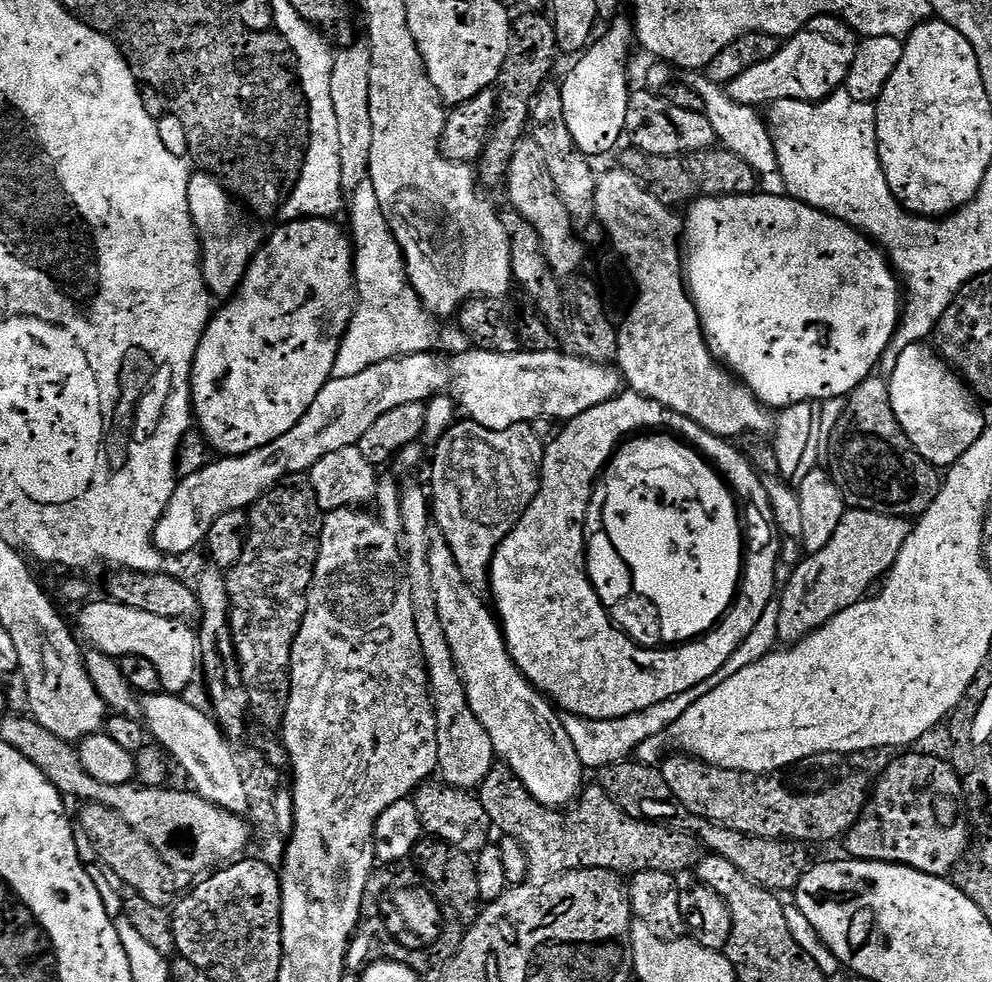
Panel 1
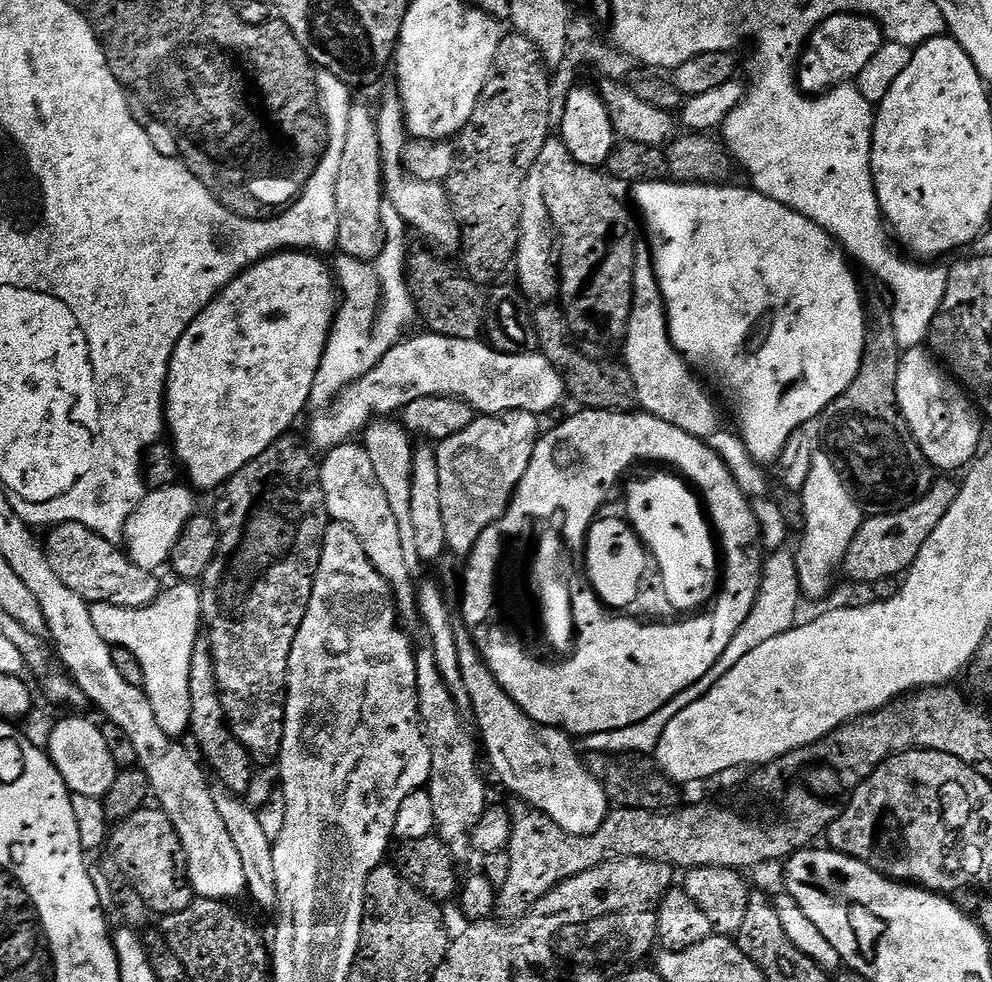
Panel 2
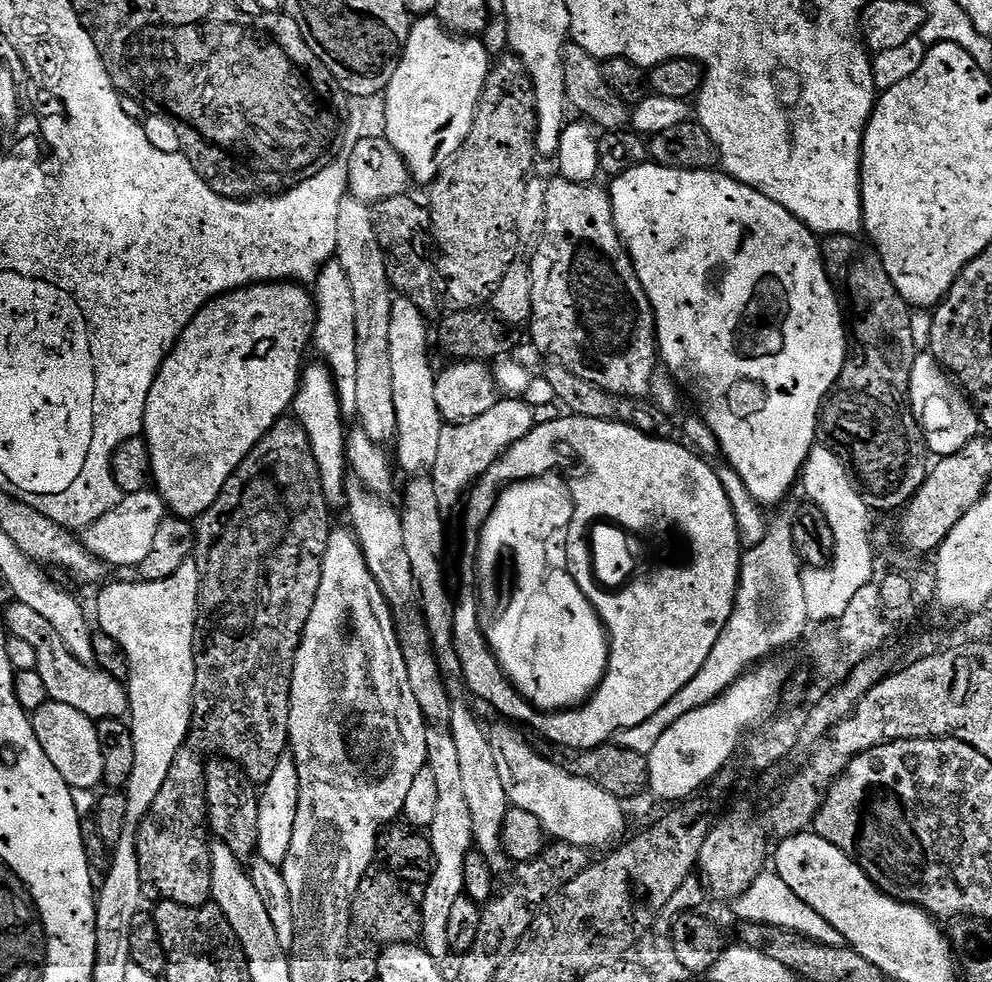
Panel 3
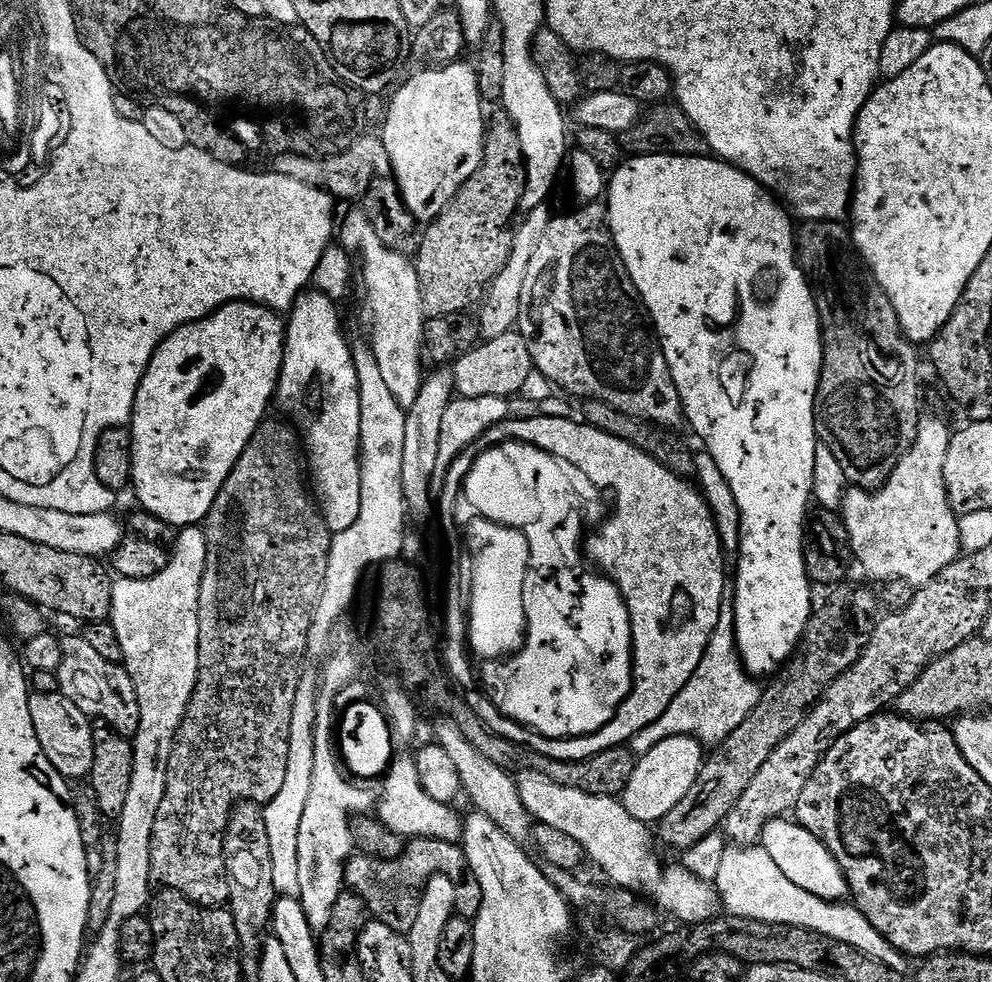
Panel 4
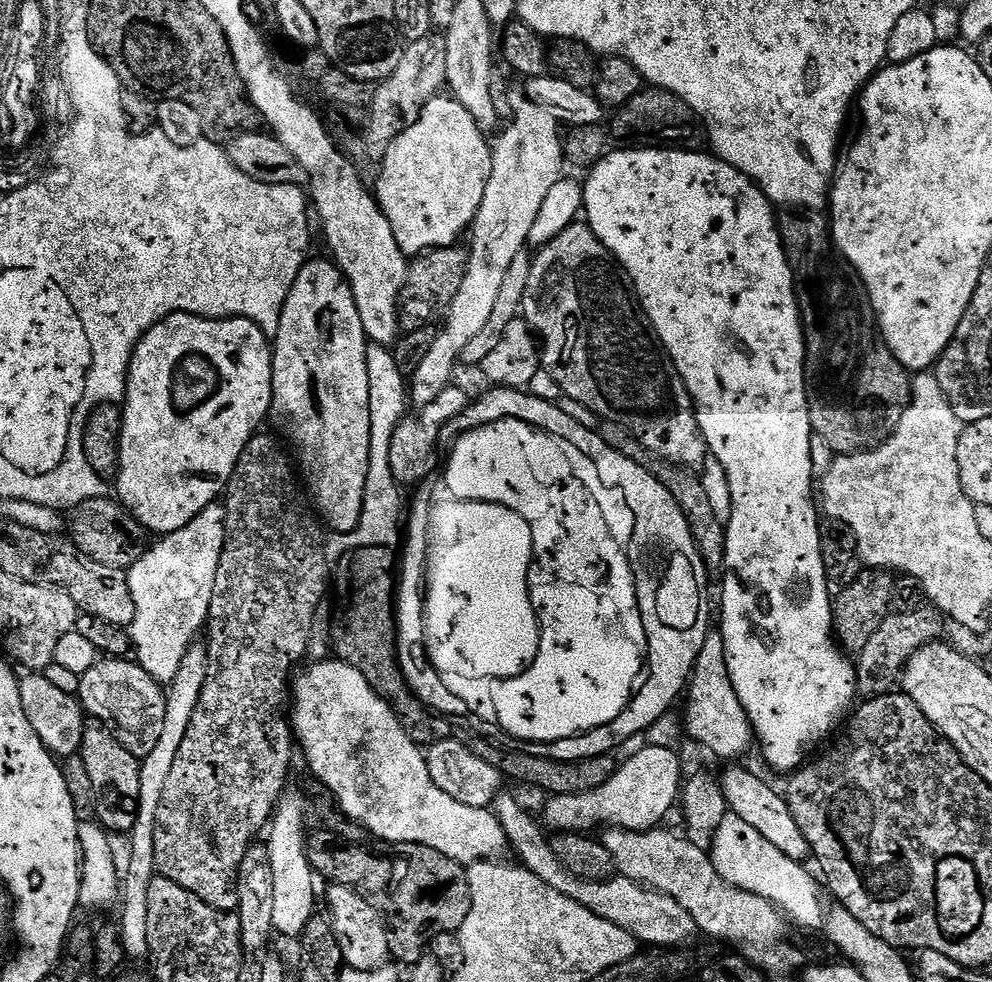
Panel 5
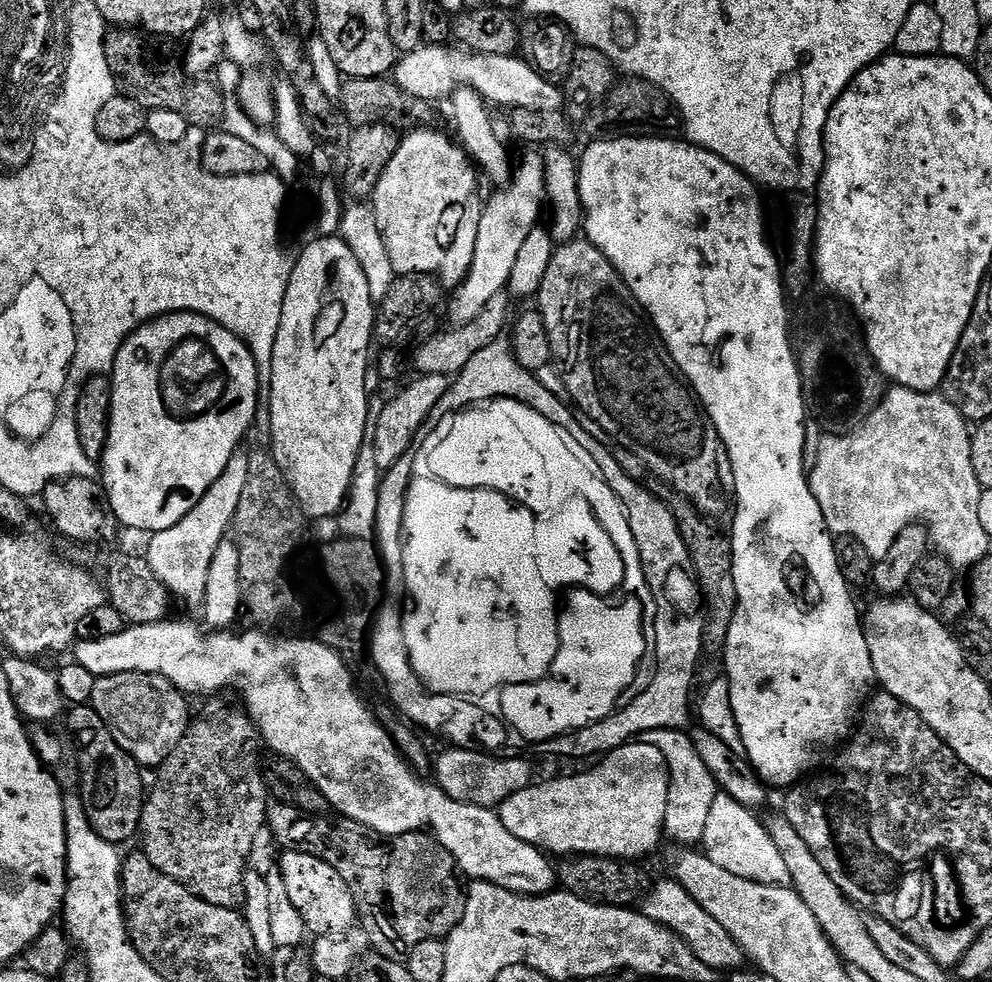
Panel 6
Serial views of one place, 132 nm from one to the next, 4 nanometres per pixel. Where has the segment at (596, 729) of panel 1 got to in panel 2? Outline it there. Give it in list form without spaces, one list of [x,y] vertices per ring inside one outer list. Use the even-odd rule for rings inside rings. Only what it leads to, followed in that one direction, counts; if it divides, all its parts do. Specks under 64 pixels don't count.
[[[783,548],[777,549],[764,560],[758,598],[750,614],[746,614],[746,622],[738,626],[738,634],[730,638],[730,646],[722,650],[722,658],[718,658],[718,662],[714,662],[714,666],[710,666],[710,670],[706,670],[706,674],[702,674],[702,678],[694,682],[694,686],[670,698],[670,702],[666,702],[662,710],[654,710],[654,714],[642,718],[642,722],[634,722],[634,726],[626,726],[622,730],[610,730],[583,737],[582,744],[585,744],[585,749],[588,752],[655,753],[658,742],[664,738],[666,726],[670,726],[670,721],[674,719],[674,714],[686,710],[690,702],[698,702],[698,698],[706,695],[731,668],[738,666],[738,662],[742,662],[742,658],[746,658],[746,654],[750,654],[754,646],[762,646],[762,642],[770,642],[770,638],[778,638],[778,634],[786,634],[786,630],[796,627],[798,623],[796,611],[800,608],[800,602],[802,603],[802,595],[795,555],[791,551],[784,551]]]

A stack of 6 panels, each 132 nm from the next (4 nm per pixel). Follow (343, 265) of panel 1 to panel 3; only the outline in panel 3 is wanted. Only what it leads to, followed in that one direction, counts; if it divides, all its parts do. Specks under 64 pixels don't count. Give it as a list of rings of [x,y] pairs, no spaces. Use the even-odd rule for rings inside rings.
[[[273,282],[270,284],[250,284],[246,288],[240,288],[236,292],[226,292],[211,300],[193,318],[190,326],[176,340],[176,347],[168,353],[162,362],[158,374],[154,378],[154,386],[150,386],[150,398],[146,398],[146,414],[144,415],[143,437],[148,441],[150,450],[150,462],[152,463],[152,480],[155,491],[159,492],[164,500],[164,507],[171,515],[181,518],[198,518],[222,494],[226,482],[238,470],[238,466],[254,450],[264,435],[280,420],[285,419],[284,412],[293,407],[296,399],[296,392],[300,389],[300,374],[306,367],[304,355],[310,352],[310,345],[313,343],[312,331],[316,329],[316,302],[313,293],[303,284],[295,282]]]

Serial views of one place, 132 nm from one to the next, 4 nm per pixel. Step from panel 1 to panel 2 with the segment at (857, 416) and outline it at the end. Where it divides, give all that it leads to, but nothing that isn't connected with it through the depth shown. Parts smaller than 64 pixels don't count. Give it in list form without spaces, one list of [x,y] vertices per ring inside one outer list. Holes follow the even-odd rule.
[[[880,304],[874,305],[873,308],[871,305],[870,312],[876,317],[873,320],[871,317],[870,327],[866,332],[862,366],[850,387],[822,413],[822,421],[824,420],[822,448],[834,462],[838,474],[842,474],[842,478],[857,501],[865,505],[877,504],[880,507],[877,509],[880,510],[895,510],[913,504],[931,490],[934,483],[934,469],[926,454],[922,454],[918,442],[912,437],[910,426],[904,420],[904,415],[901,414],[898,406],[896,387],[902,350],[898,346],[898,338],[894,338],[892,313]]]

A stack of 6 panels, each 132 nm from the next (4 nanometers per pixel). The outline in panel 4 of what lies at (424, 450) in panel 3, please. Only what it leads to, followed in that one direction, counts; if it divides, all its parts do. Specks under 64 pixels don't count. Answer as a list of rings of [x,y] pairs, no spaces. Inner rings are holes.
[[[354,210],[345,220],[343,217],[338,228],[338,240],[364,263],[361,268],[359,265],[358,272],[359,275],[360,272],[364,275],[364,296],[368,299],[369,310],[372,311],[374,334],[372,340],[370,339],[370,347],[376,355],[378,370],[382,370],[382,378],[385,379],[390,394],[398,398],[405,410],[412,408],[426,375],[426,368],[420,365],[426,360],[426,313],[415,263],[402,253],[390,250],[390,247],[374,234],[373,227],[360,210]]]

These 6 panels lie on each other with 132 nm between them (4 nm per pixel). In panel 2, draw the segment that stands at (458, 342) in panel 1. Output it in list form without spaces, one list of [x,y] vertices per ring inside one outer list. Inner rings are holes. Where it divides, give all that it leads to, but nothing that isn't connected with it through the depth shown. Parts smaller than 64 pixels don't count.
[[[384,199],[381,207],[382,226],[384,230],[384,244],[380,253],[373,261],[356,260],[353,256],[337,255],[334,263],[334,279],[338,285],[338,307],[336,317],[330,330],[330,338],[326,342],[326,350],[322,354],[322,362],[318,366],[318,374],[314,374],[314,386],[308,399],[313,409],[329,408],[358,378],[365,376],[390,349],[400,343],[403,336],[414,322],[417,323],[418,315],[416,306],[409,292],[408,283],[405,279],[405,270],[408,263],[406,256],[406,234],[408,227],[402,219],[394,204]]]

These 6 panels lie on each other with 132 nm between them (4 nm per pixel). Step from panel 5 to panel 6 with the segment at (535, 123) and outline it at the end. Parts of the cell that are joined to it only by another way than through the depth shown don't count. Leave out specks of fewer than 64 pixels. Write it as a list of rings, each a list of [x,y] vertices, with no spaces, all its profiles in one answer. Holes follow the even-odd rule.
[[[528,150],[515,165],[511,180],[501,187],[492,197],[487,197],[478,222],[478,238],[474,242],[474,262],[466,278],[451,293],[452,301],[448,304],[448,316],[453,325],[459,326],[472,322],[486,310],[486,302],[494,294],[505,291],[514,271],[514,262],[518,259],[520,247],[526,243],[530,230],[541,223],[540,211],[545,211],[544,194],[544,158],[539,151]],[[537,152],[537,153],[536,153]]]

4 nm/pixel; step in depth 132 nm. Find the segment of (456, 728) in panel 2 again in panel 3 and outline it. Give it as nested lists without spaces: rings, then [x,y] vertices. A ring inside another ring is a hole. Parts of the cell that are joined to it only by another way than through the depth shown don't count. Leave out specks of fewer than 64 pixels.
[[[440,726],[429,727],[426,734],[426,768],[433,772],[435,785],[438,786],[438,802],[435,806],[434,820],[430,827],[430,839],[436,864],[432,867],[432,877],[423,885],[424,897],[418,900],[420,928],[424,931],[422,946],[437,962],[449,955],[446,942],[446,930],[450,927],[450,913],[454,910],[454,901],[465,895],[464,871],[466,854],[473,851],[474,822],[470,818],[470,805],[466,803],[466,790],[462,787],[462,773],[458,750],[454,747],[451,731]]]

